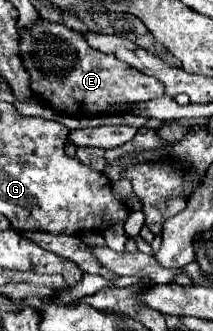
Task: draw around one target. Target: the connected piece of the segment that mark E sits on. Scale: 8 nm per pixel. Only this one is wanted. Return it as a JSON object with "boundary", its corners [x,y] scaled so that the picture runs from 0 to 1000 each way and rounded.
{"boundary":[[[178,54],[141,79],[85,79],[94,97],[94,175],[103,199],[141,224],[141,272],[150,290],[197,302],[225,326],[244,326],[272,344],[310,350],[488,350],[535,320],[563,314],[629,314],[629,308],[704,308],[723,296],[770,290],[770,254],[695,230],[638,205],[610,205],[592,187],[554,181],[535,163],[488,163],[451,145],[432,145],[404,127],[404,109],[385,97],[329,91],[300,66],[225,66],[207,54]]]}

